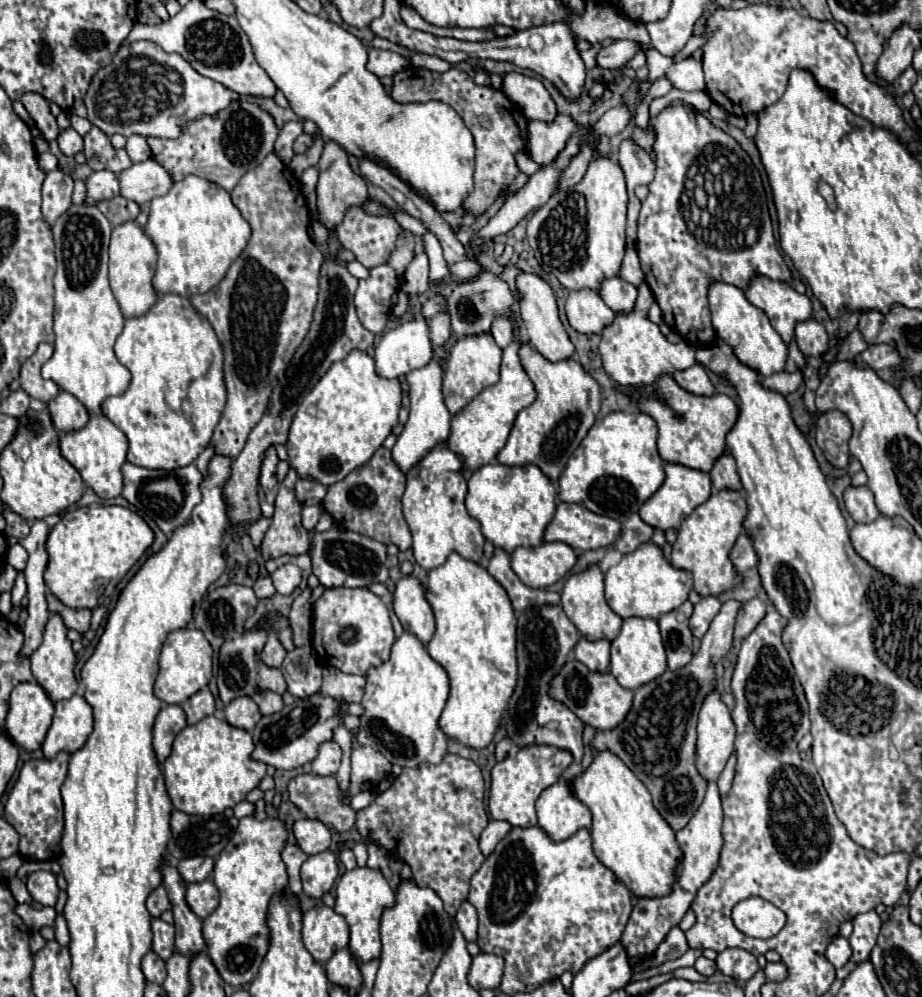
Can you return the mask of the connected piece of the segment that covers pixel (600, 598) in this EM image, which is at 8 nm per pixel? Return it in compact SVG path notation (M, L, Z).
M590 567L580 575L572 575L564 589L562 589L562 609L568 615L568 619L576 625L576 629L580 631L582 637L586 637L588 641L598 641L598 639L606 639L606 641L614 641L614 637L618 637L618 629L622 629L622 619L608 607L606 599L604 599L604 575L600 571L600 567Z

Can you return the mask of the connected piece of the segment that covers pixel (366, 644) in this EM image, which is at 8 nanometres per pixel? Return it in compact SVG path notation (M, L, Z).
M366 587L326 589L314 601L312 609L314 609L312 647L324 665L336 667L344 673L366 675L374 665L382 665L382 661L390 657L390 649L396 641L390 611L386 603L370 589Z

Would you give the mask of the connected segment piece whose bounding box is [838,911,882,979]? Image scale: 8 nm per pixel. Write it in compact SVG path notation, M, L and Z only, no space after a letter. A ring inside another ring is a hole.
M868 911L862 913L858 917L854 917L854 931L850 935L850 945L854 949L854 955L850 957L850 961L838 969L838 979L844 979L850 975L850 969L854 969L854 965L860 965L862 961L870 959L870 951L876 945L876 937L880 933L880 917L876 915L876 911Z

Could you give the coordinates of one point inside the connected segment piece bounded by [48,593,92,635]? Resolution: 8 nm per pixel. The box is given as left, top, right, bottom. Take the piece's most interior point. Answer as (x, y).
(79, 619)

